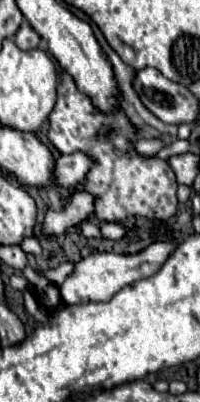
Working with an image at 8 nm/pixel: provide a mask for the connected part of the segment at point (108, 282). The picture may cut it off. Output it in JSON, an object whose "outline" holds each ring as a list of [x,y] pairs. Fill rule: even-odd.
{"outline":[[[153,243],[143,255],[111,255],[111,253],[95,253],[89,255],[87,259],[81,259],[75,263],[75,269],[67,279],[59,285],[61,301],[65,305],[75,305],[75,303],[91,303],[91,301],[109,301],[121,287],[127,283],[133,283],[135,279],[143,279],[143,275],[151,275],[167,255],[175,249],[173,243]]]}

